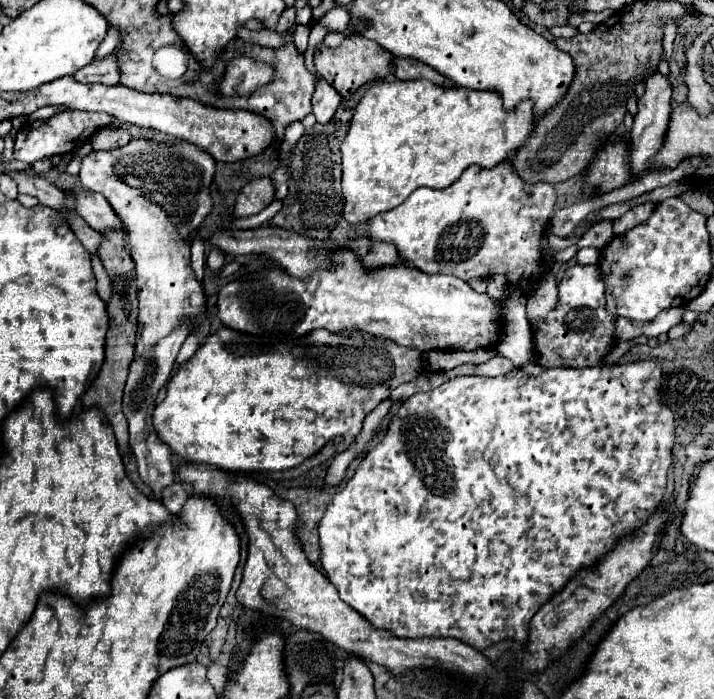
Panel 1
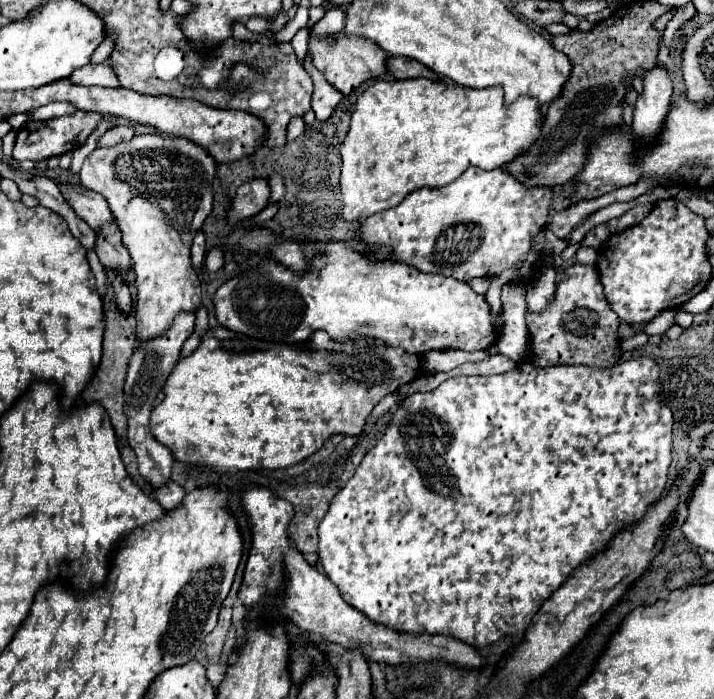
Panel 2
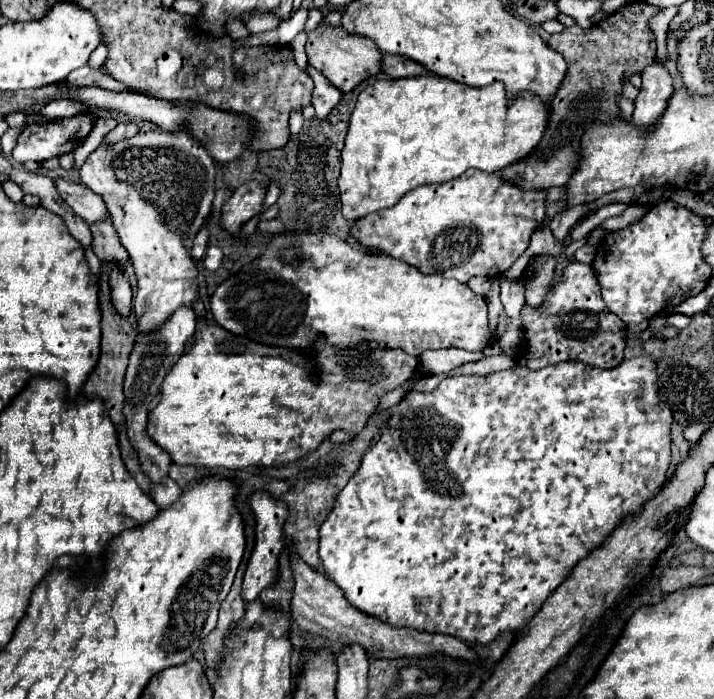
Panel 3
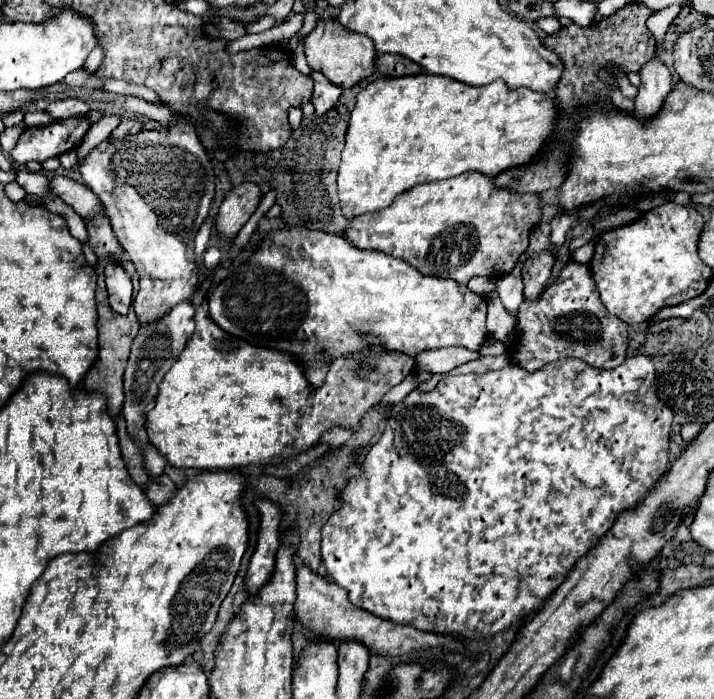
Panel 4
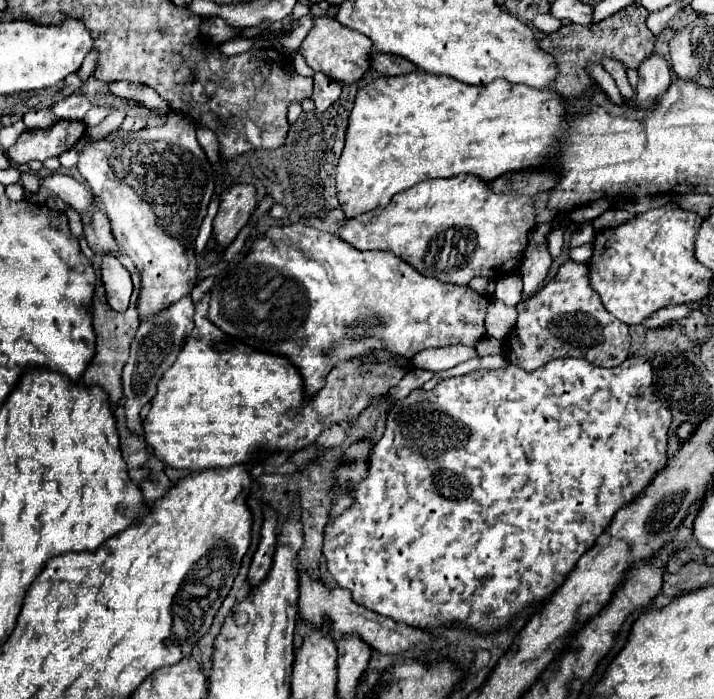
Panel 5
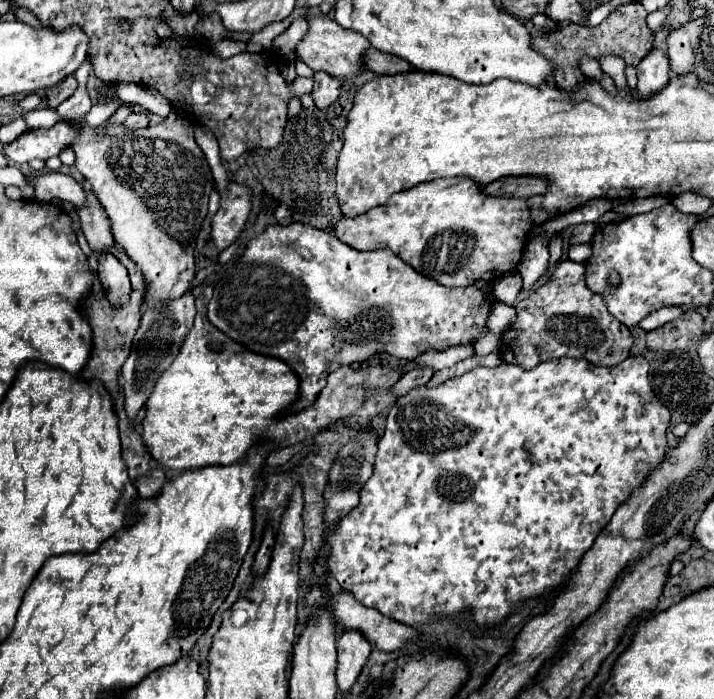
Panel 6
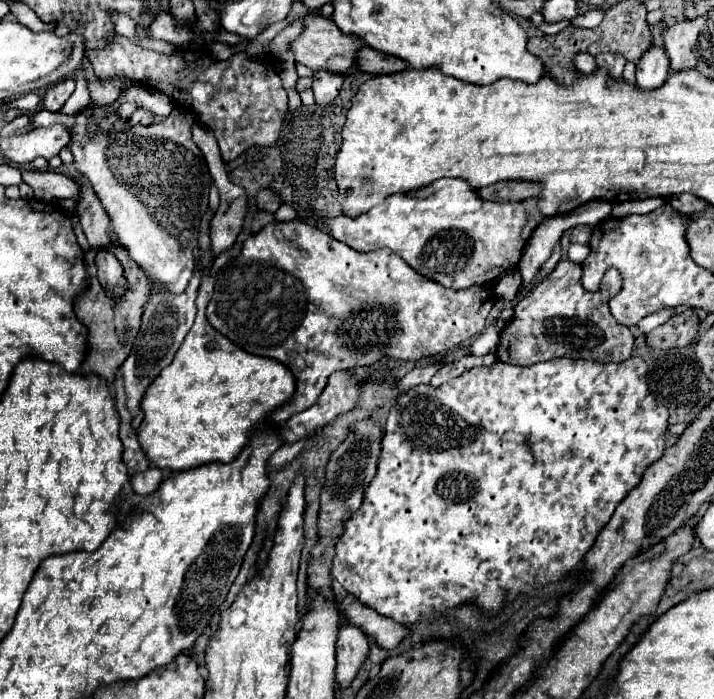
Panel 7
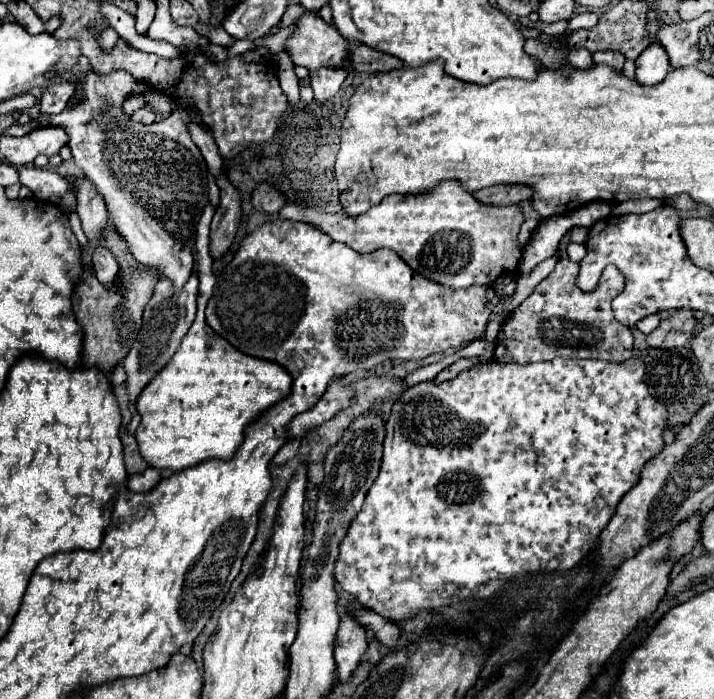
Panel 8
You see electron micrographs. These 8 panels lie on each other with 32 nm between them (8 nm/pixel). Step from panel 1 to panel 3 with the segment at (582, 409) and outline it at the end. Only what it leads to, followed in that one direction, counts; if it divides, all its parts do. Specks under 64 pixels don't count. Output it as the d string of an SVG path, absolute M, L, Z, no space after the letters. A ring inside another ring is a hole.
M650 356L624 360L618 368L610 370L574 362L554 364L540 370L530 370L524 368L524 364L518 364L510 370L488 376L448 376L428 394L408 392L408 396L392 408L384 434L364 454L360 468L336 496L328 520L320 526L320 560L326 576L342 588L352 606L372 618L388 622L390 626L430 634L450 634L466 644L490 644L502 632L520 634L544 600L570 576L572 568L592 550L600 548L628 516L638 516L644 510L644 504L666 484L672 446L672 410L658 398L656 370L658 366Z

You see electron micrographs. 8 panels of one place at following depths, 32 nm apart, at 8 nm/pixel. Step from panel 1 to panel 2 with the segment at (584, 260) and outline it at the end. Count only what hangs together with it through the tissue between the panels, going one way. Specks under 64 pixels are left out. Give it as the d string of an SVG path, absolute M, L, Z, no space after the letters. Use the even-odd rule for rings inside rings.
M580 246L578 252L576 252L576 260L578 260L580 264L596 264L596 248Z

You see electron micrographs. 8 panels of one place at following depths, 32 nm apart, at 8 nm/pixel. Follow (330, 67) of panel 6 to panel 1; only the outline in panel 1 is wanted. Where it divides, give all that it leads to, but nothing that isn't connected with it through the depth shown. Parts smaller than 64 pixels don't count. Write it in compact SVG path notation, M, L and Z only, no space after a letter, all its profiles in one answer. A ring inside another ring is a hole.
M352 34L352 36L346 36L344 42L342 42L342 46L338 46L338 48L328 48L328 46L322 44L318 48L318 52L316 52L314 64L316 64L316 72L332 88L336 88L336 92L342 98L350 98L350 94L354 94L366 82L382 80L382 78L390 76L392 70L394 70L394 56L388 54L388 50L380 48L380 44L368 40L366 36Z

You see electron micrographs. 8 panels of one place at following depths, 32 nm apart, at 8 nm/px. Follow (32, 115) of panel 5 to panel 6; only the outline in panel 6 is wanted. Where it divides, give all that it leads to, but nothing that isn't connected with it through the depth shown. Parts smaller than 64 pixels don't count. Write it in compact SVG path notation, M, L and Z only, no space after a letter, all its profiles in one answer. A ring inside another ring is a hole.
M48 108L32 110L24 117L30 129L51 128L58 122L64 122L64 118L60 118L55 111Z

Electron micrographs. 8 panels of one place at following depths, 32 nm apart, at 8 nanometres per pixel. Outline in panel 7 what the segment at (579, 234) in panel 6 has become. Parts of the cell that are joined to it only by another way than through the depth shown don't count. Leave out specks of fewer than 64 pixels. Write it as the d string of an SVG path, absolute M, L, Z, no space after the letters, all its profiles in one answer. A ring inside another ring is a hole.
M576 226L576 228L572 230L572 242L588 244L588 240L590 240L590 236L592 236L590 232L592 232L590 226Z

